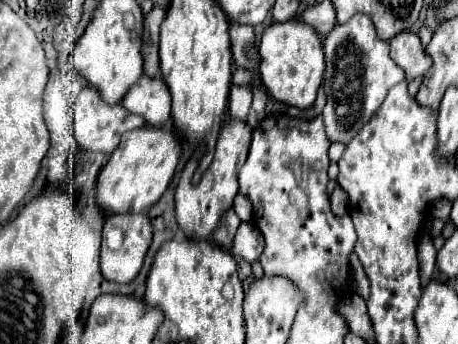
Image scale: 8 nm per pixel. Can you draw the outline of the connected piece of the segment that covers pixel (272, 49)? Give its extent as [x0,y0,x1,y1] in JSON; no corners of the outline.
[259,19,325,109]

